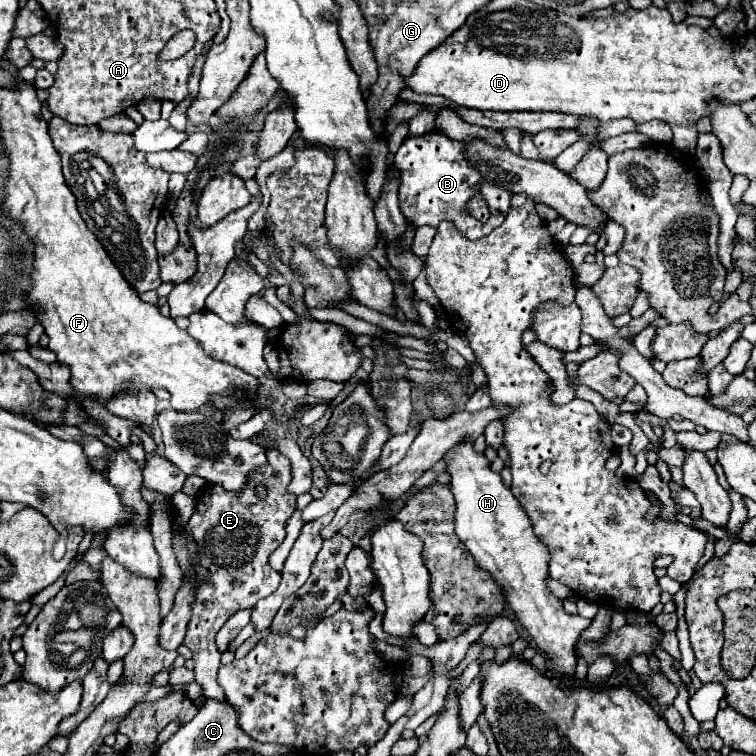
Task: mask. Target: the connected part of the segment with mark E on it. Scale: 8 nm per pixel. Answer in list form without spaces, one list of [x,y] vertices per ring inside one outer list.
[[[267,449],[267,467],[253,469],[249,472],[249,482],[253,486],[258,484],[267,484],[267,499],[259,499],[253,497],[253,501],[249,499],[249,487],[247,491],[243,491],[243,495],[235,495],[233,491],[225,491],[221,485],[207,485],[205,491],[201,493],[201,497],[195,503],[195,511],[187,523],[187,533],[191,535],[191,539],[197,543],[197,559],[199,559],[199,579],[201,579],[201,587],[197,589],[195,595],[195,603],[193,603],[193,615],[189,621],[189,629],[185,635],[183,645],[189,647],[189,651],[193,653],[193,661],[195,661],[195,681],[203,687],[203,697],[205,699],[219,699],[225,701],[223,689],[217,683],[217,669],[221,667],[221,651],[215,645],[215,637],[219,633],[219,629],[227,623],[227,619],[239,611],[239,609],[249,609],[253,607],[259,599],[271,595],[277,585],[281,575],[277,571],[273,571],[269,567],[269,555],[281,545],[281,541],[285,539],[285,525],[289,521],[289,517],[297,511],[295,505],[295,495],[287,493],[287,481],[291,479],[291,463],[285,455],[281,455],[277,449]]]

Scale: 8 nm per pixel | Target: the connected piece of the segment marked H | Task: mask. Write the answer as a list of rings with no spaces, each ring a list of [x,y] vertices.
[[[465,441],[445,455],[449,459],[447,471],[451,473],[451,491],[455,495],[455,533],[467,545],[475,561],[493,575],[493,579],[507,593],[507,603],[515,611],[521,625],[531,635],[533,643],[543,649],[555,663],[559,673],[575,673],[575,643],[589,619],[569,615],[563,611],[561,601],[547,589],[547,547],[535,539],[527,513],[511,491],[503,485],[501,475],[489,469],[485,455],[473,451],[473,443]]]

